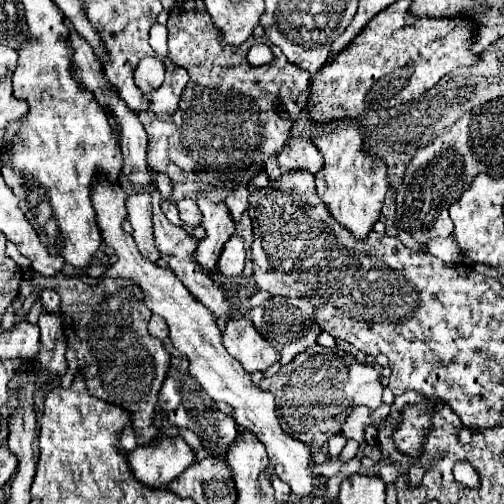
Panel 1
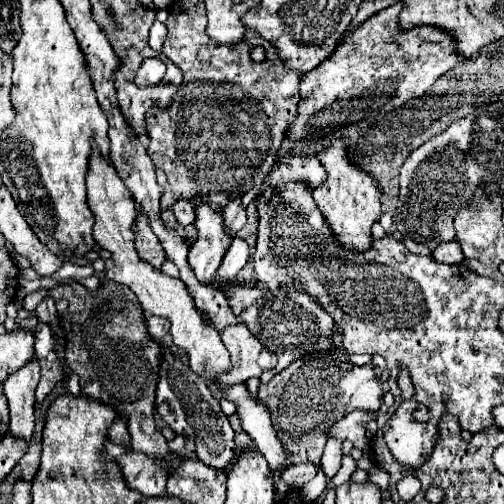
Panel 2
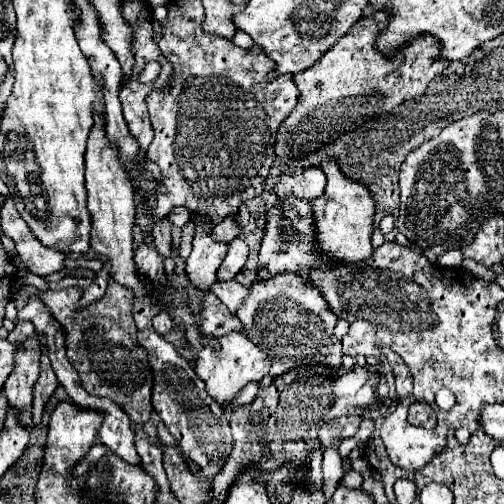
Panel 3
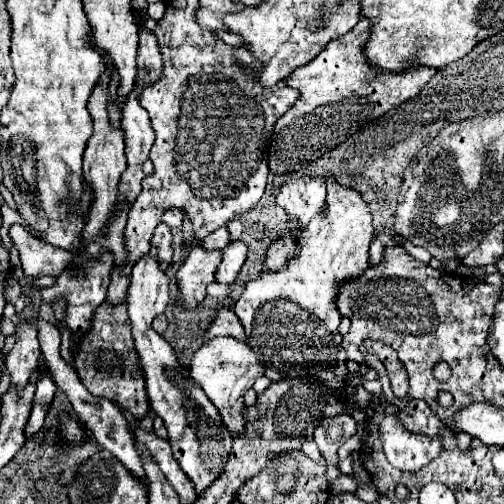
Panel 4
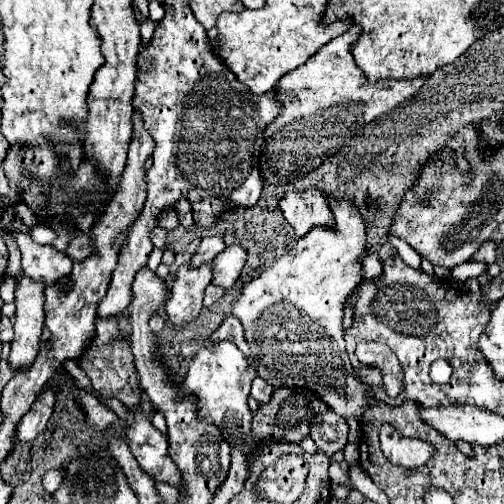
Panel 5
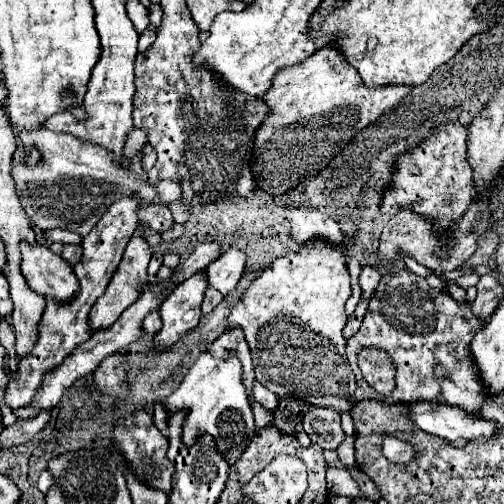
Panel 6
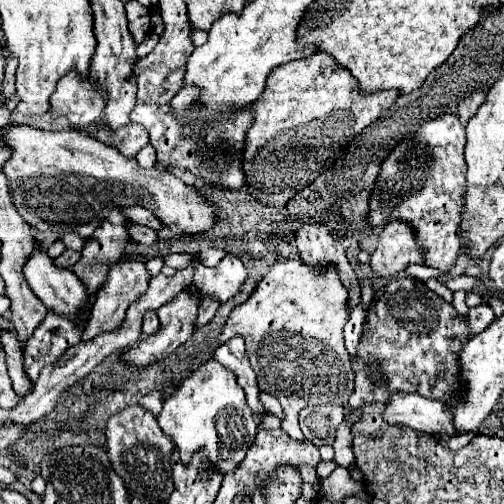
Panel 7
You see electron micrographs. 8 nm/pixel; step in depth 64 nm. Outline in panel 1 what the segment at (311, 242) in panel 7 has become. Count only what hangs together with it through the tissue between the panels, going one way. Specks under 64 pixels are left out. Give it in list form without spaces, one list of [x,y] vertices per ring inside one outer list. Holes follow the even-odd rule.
[[[290,136],[284,144],[282,152],[278,152],[274,158],[266,162],[266,174],[268,178],[282,176],[284,172],[304,168],[312,174],[316,174],[322,168],[322,152],[318,146],[302,136]]]

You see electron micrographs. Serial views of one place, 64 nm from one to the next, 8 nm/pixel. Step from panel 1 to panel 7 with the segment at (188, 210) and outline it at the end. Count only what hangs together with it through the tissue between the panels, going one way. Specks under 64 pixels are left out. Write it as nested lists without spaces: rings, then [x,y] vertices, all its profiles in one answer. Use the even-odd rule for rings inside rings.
[[[128,206],[124,208],[124,214],[134,222],[134,224],[144,224],[148,228],[154,228],[154,230],[162,230],[164,224],[162,220],[148,208],[142,208],[142,206]]]

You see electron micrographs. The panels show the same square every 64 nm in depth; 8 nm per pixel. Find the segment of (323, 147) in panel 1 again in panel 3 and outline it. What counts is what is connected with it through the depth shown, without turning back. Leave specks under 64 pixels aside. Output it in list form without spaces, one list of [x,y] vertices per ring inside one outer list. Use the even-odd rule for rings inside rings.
[[[332,158],[322,162],[322,170],[328,176],[326,190],[322,196],[312,200],[318,228],[316,240],[320,244],[320,250],[334,256],[336,260],[346,260],[348,264],[360,262],[372,254],[370,236],[374,230],[374,214],[376,214],[374,196],[364,184],[348,178]]]

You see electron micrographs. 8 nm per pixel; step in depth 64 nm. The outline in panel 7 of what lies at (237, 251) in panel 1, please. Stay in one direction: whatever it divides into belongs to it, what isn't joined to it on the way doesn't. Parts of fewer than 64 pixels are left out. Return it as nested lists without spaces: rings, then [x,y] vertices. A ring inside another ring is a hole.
[[[226,254],[214,268],[198,264],[192,288],[200,290],[204,296],[212,294],[220,302],[226,302],[240,290],[244,280],[246,280],[246,268],[242,260],[236,254]]]

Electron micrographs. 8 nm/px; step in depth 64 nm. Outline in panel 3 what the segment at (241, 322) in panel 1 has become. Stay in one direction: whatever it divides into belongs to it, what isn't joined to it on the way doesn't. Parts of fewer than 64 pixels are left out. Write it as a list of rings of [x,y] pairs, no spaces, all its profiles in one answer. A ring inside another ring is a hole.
[[[244,330],[238,332],[228,332],[218,338],[220,342],[220,352],[214,352],[212,348],[204,348],[202,354],[196,360],[196,374],[206,382],[208,394],[220,404],[226,406],[232,398],[238,396],[238,392],[250,382],[250,380],[262,380],[264,374],[268,374],[272,360],[258,344],[254,344]]]

